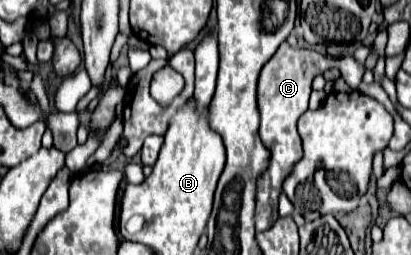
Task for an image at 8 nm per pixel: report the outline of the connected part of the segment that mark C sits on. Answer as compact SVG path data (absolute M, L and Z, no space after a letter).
M287 41L281 43L277 53L261 69L259 83L257 83L257 105L259 105L259 113L261 113L259 137L271 155L269 155L267 169L257 179L257 197L255 197L255 201L257 201L255 229L257 231L267 231L275 223L277 201L279 201L279 195L283 189L283 181L289 177L293 167L303 157L301 137L297 133L297 121L309 107L311 83L317 75L321 75L333 67L342 73L342 77L352 90L359 87L365 67L357 65L357 61L353 57L337 59L337 57L321 55L313 49L293 49Z

